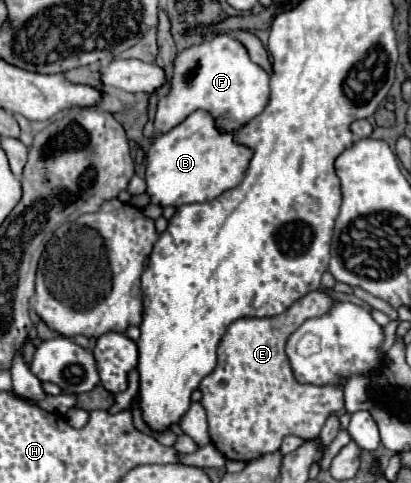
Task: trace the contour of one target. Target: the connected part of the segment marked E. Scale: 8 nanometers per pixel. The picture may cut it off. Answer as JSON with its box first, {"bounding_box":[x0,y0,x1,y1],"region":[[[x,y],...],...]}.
{"bounding_box":[198,291,344,461],"region":[[[314,291],[272,319],[238,319],[226,329],[218,345],[218,365],[198,385],[202,391],[200,403],[208,415],[212,445],[226,459],[252,461],[274,453],[286,435],[298,435],[306,441],[314,439],[326,419],[344,409],[342,387],[300,385],[284,353],[288,335],[306,319],[324,315],[332,307],[332,301],[336,299],[328,293]]]}

